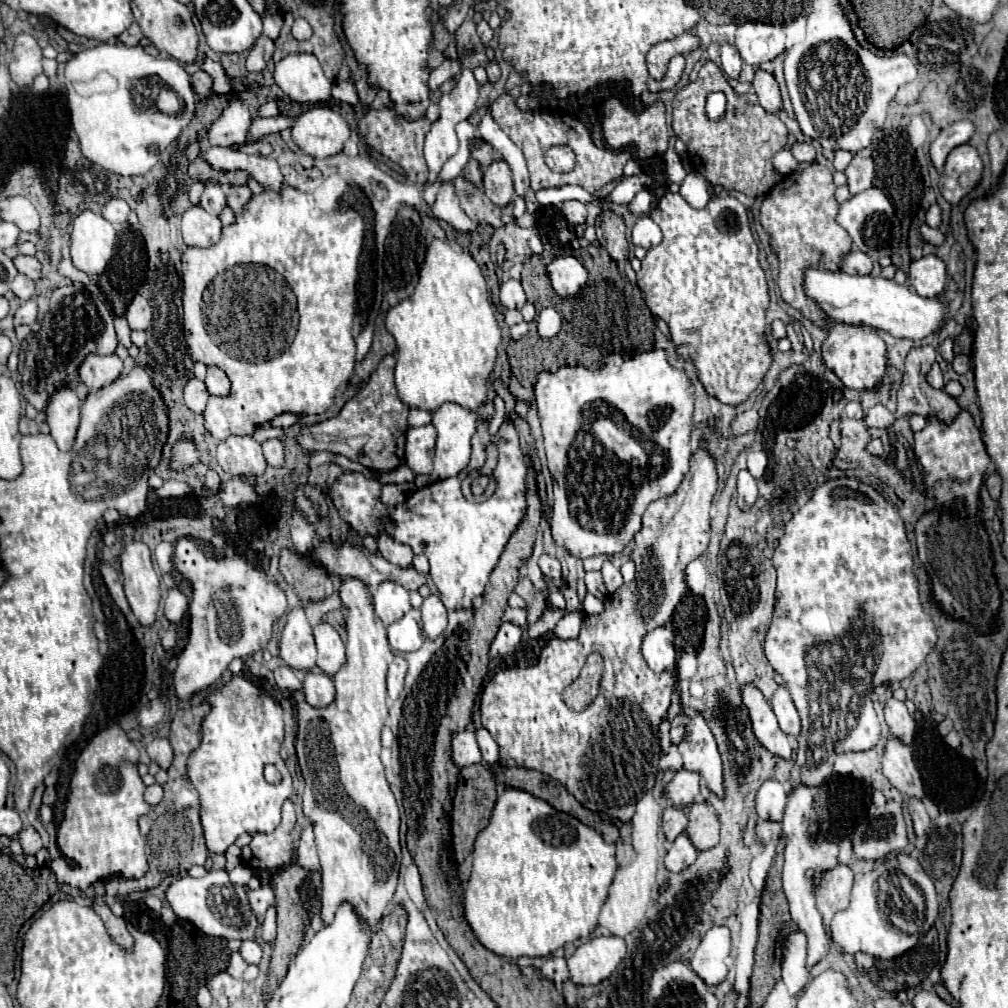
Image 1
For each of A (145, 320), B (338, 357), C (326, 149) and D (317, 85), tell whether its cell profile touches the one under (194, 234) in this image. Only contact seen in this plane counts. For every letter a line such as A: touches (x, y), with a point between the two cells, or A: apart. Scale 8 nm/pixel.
A: apart
B: touches (208, 246)
C: apart
D: apart

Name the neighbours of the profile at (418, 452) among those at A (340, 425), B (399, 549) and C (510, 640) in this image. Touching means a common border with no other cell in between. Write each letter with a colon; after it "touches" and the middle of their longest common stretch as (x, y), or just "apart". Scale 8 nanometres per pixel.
A: touches (404, 444)
B: apart
C: apart

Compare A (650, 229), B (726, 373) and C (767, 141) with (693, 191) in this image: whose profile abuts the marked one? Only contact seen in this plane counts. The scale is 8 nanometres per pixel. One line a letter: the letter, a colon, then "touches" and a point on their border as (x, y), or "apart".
A: apart
B: touches (690, 204)
C: touches (702, 175)

